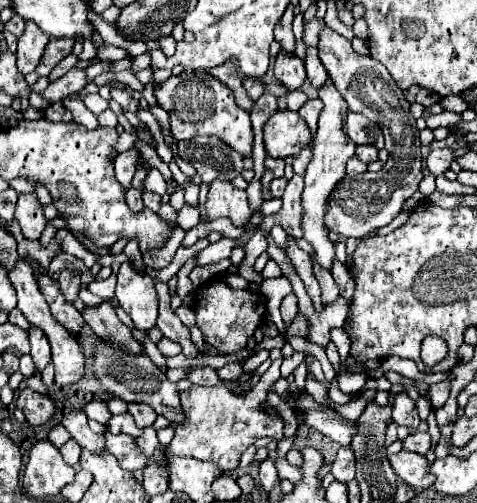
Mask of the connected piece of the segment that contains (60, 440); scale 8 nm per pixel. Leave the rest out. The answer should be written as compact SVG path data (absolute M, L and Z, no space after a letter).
M56 424L54 428L50 428L50 432L48 432L48 440L56 446L56 448L60 448L64 442L68 442L72 436L68 434L68 430L62 426L62 424Z

